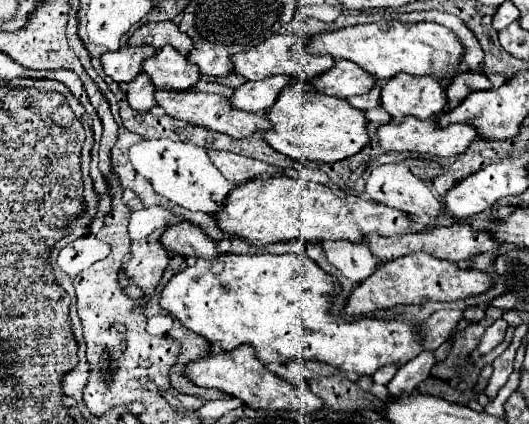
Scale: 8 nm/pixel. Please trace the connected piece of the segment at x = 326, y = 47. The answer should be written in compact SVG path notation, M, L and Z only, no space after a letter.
M382 20L378 24L362 24L348 26L332 32L320 32L310 38L306 44L306 52L310 54L330 54L332 58L346 58L364 68L374 76L376 82L388 80L398 72L434 76L436 80L452 78L456 74L456 64L462 58L462 44L448 28L432 22L398 22L398 20Z

